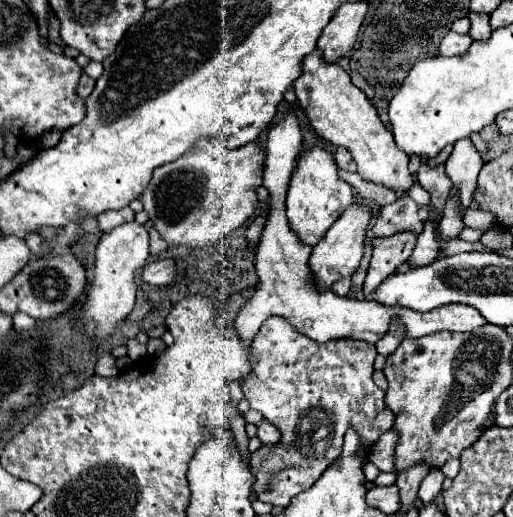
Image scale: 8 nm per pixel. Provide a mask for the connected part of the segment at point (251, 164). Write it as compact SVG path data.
M200 139L192 153L178 157L172 163L158 167L152 175L152 181L140 195L148 219L154 223L154 229L162 235L168 245L184 247L208 247L216 245L224 235L242 227L254 213L256 193L254 187L260 185L260 171L264 163L264 149L256 143L248 143L240 149L226 149L216 139Z

